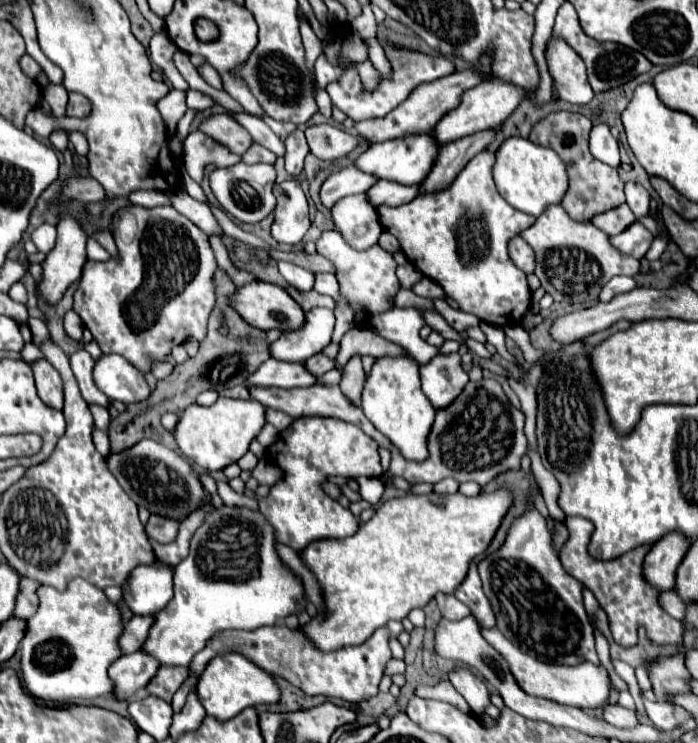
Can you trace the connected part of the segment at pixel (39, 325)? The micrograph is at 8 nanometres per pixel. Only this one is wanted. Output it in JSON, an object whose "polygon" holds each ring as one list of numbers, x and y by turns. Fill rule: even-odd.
{"polygon":[[30,318,28,322,26,322,28,325,31,333,32,333,32,343,35,346,39,346,43,341,45,341,49,336,49,330,44,324,44,320,36,320,36,318]]}

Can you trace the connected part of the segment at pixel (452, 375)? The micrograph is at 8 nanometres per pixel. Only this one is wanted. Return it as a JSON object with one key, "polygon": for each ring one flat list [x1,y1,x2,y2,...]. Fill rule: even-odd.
{"polygon":[[434,356,428,364,420,366,422,390,428,396,434,410,450,406,464,390,468,374,460,366,460,356]]}

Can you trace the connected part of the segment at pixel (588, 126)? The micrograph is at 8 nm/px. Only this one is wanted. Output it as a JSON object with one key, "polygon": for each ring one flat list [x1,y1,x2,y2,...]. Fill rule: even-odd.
{"polygon":[[552,112,540,122,536,122,530,132,530,142,552,148,566,162,570,188,562,200,562,208,576,222,592,222,596,214,608,212,624,202,624,180,618,176,618,170,596,160,588,150,590,130,592,130,592,122,582,114]]}

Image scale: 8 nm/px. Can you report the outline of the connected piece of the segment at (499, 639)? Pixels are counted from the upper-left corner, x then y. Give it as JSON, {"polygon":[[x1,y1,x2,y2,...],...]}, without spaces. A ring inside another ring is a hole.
{"polygon":[[480,628,480,634,508,662,508,668,510,668,516,684,526,694,548,698,552,702,566,704,566,706,576,706,576,708,598,708,598,706,604,706,608,702,612,684,610,684,610,676,608,676,604,666,594,666,590,662,582,662,582,664,576,664,576,666,546,664,546,662,540,662,540,660,532,658,530,654,522,652,512,642,508,642,508,638,502,636,502,632,498,632,496,628,490,628,490,630,488,628]]}

